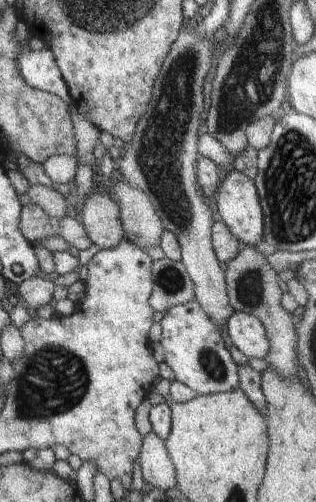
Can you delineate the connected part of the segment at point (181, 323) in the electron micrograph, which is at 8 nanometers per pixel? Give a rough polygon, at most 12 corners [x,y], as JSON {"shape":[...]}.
{"shape":[[193,299],[164,314],[160,342],[199,395],[240,388],[217,324]]}

